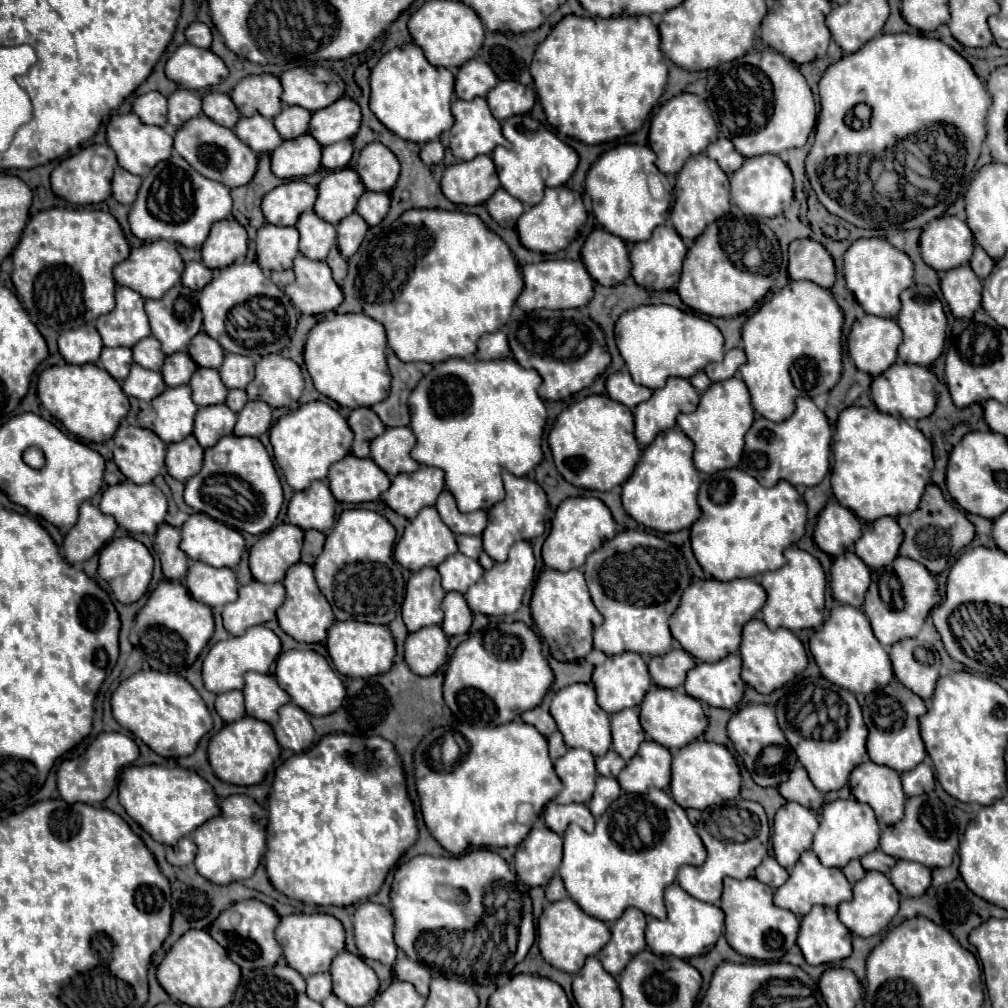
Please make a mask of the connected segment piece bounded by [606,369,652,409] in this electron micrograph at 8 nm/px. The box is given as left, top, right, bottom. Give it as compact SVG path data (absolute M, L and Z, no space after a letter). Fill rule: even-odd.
M626 369L608 375L606 391L608 391L610 399L616 399L618 403L624 403L630 409L634 409L642 401L648 401L652 395L652 391L648 387L636 385Z

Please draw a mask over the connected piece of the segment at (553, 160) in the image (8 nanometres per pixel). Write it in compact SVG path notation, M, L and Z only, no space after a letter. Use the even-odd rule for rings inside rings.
M516 115L508 119L502 127L502 135L508 141L506 147L496 147L492 153L500 187L504 187L512 197L520 199L524 205L540 203L546 187L562 187L578 165L578 155L572 147L562 143L554 133L540 127L530 115ZM530 133L530 141L518 141L518 135Z

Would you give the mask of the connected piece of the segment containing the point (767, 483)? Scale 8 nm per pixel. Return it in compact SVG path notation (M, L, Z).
M798 397L796 411L790 419L772 423L764 417L758 417L752 423L746 435L746 447L740 467L764 487L772 487L780 479L786 479L794 487L812 487L818 485L830 471L830 441L832 429L826 415L814 405L810 397Z

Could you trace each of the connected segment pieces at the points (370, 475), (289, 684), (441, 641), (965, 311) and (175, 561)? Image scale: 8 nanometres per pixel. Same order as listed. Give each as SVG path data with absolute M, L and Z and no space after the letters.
M346 455L330 467L330 491L340 503L376 501L388 487L388 475L372 459Z
M284 651L278 655L276 661L276 681L280 687L290 695L292 703L296 703L300 709L308 711L312 717L324 717L334 713L340 703L344 701L346 689L340 681L340 677L332 671L332 667L326 663L322 655L316 651Z
M438 625L410 633L404 647L404 659L412 673L420 677L434 675L448 661L448 639Z
M968 265L942 273L940 287L954 317L958 319L968 317L972 315L972 311L980 307L982 281L976 277L976 273Z
M162 523L156 533L154 549L160 559L164 579L168 581L184 581L184 575L186 575L188 559L178 545L180 545L180 529Z

